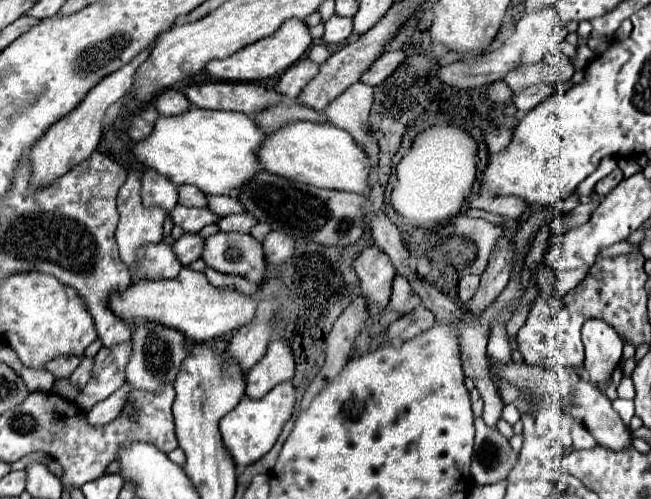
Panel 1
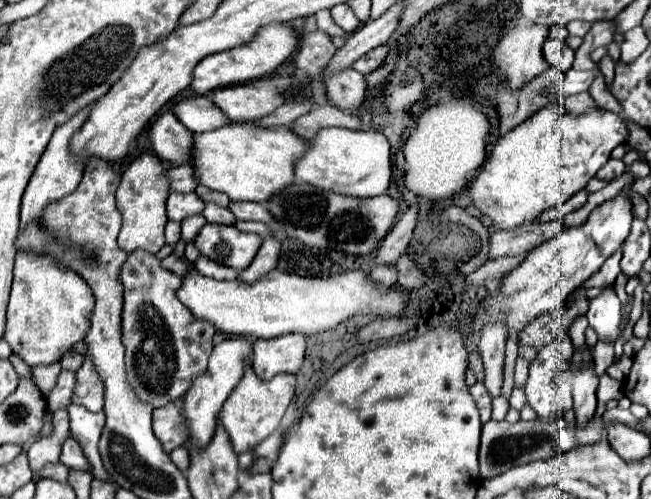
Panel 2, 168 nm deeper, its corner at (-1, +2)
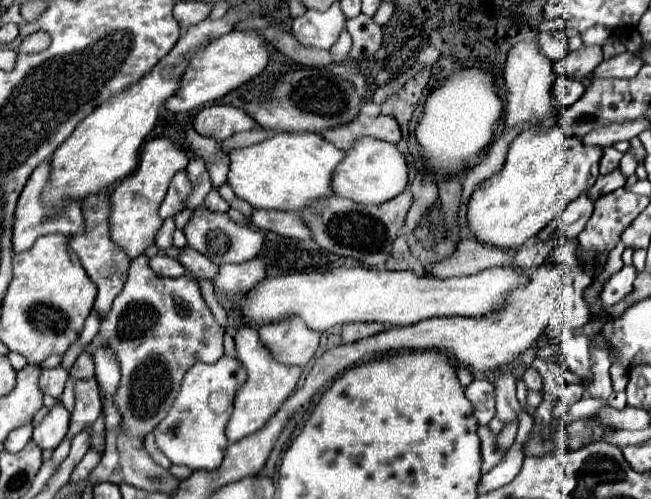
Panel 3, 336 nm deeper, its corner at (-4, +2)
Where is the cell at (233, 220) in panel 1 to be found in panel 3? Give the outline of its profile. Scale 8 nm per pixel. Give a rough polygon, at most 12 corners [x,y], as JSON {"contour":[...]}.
{"contour":[[211,189],[203,207],[225,213],[229,203]]}

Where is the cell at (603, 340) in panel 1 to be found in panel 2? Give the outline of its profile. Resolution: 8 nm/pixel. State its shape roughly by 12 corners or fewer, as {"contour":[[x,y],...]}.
{"contour":[[608,291],[594,297],[586,317],[598,341],[616,343],[620,301]]}

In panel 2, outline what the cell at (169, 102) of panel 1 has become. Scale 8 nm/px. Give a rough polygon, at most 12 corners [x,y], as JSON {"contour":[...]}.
{"contour":[[206,95],[174,103],[178,121],[204,133],[230,121]]}

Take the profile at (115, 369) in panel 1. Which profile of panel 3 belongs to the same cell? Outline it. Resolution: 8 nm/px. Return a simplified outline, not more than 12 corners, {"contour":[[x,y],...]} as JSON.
{"contour":[[95,379],[75,383],[75,409],[67,439],[93,425],[101,415]]}

